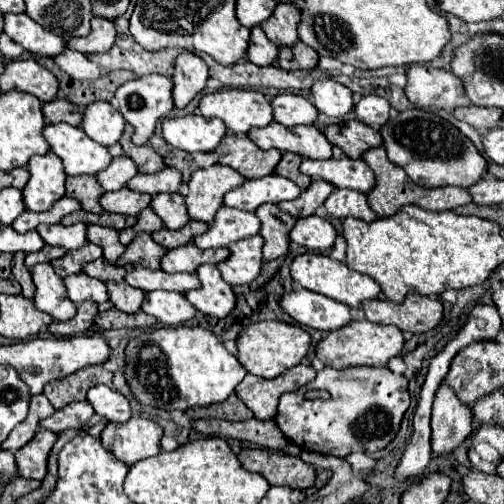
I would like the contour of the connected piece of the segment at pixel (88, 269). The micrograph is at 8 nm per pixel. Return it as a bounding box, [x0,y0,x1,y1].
[84,257,134,283]

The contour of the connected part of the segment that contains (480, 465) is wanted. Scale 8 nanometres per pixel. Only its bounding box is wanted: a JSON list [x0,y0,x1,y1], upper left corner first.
[468,447,498,473]

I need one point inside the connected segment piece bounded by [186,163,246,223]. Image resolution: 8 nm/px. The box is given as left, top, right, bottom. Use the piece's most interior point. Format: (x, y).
(207, 186)

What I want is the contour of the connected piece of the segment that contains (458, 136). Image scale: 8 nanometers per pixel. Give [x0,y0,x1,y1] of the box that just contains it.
[380,111,488,189]

